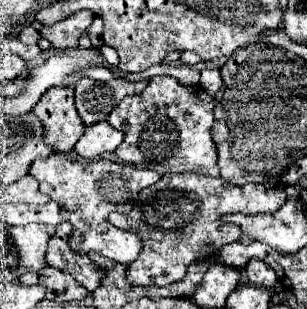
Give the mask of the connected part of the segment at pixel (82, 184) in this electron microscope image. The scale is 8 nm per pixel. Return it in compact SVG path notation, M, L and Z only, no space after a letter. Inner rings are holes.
M54 154L38 164L34 160L30 174L40 182L40 190L48 194L52 200L58 200L70 212L70 222L74 226L74 234L70 238L70 246L76 252L98 252L110 260L132 264L140 250L142 240L126 230L120 230L108 222L110 212L126 214L132 210L140 190L160 180L160 174L146 168L136 168L132 164L118 164L110 160L92 160L92 162L78 162L66 154ZM56 186L56 198L54 198Z

